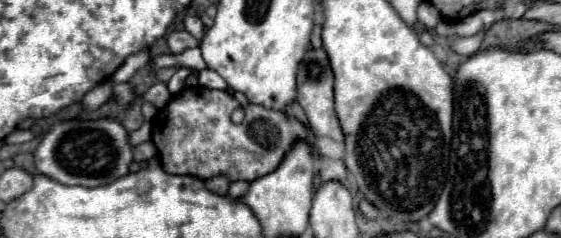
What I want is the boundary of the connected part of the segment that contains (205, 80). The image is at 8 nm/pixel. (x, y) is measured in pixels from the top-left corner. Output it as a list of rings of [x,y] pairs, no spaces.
[[[204,69],[198,73],[198,79],[200,79],[200,85],[202,87],[208,87],[208,89],[228,89],[226,81],[212,69]]]

